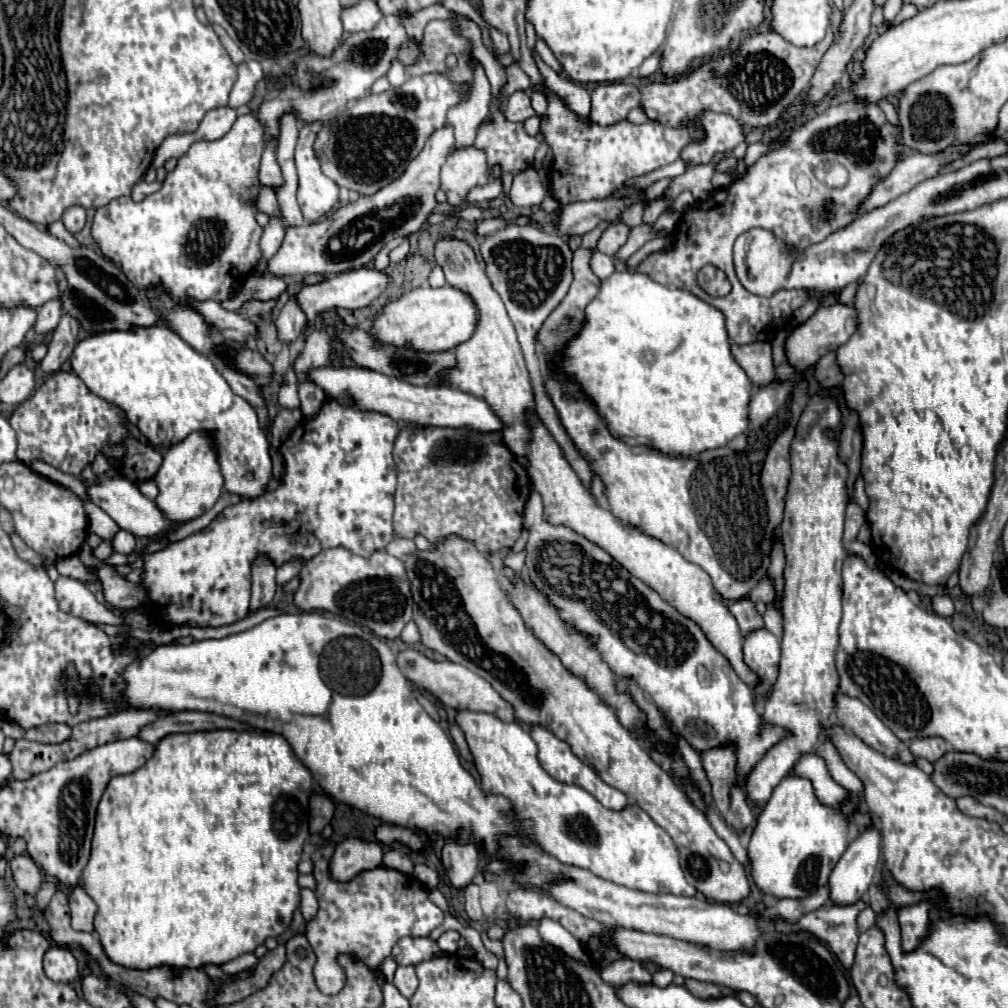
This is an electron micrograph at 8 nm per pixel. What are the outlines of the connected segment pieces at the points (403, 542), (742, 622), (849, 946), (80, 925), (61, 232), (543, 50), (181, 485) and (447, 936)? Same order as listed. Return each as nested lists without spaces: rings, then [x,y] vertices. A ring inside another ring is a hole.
[[[394,538],[394,540],[386,546],[386,550],[388,550],[392,556],[396,556],[396,558],[404,558],[404,556],[412,554],[412,550],[416,550],[416,544],[414,544],[414,540]]]
[[[744,598],[744,600],[736,600],[732,604],[728,604],[730,614],[738,620],[740,626],[740,634],[746,638],[752,630],[760,630],[764,626],[762,616],[758,614],[758,610],[754,608],[754,602]]]
[[[858,900],[848,906],[840,906],[834,902],[824,904],[822,908],[806,914],[796,924],[776,924],[776,930],[780,932],[798,932],[808,930],[820,940],[828,942],[832,952],[840,958],[840,962],[850,968],[854,962],[854,952],[858,944],[858,914],[866,910],[868,904],[864,900]]]
[[[74,886],[70,896],[70,920],[72,920],[72,928],[80,930],[80,932],[94,932],[94,914],[96,914],[96,904],[94,900],[86,894],[86,890],[82,886]]]
[[[61,220],[51,224],[51,228],[49,228],[49,231],[52,235],[65,240],[65,242],[73,248],[77,248],[78,246],[80,246],[76,238],[67,231]]]
[[[538,40],[538,42],[536,42],[536,52],[540,54],[540,58],[542,58],[542,60],[544,60],[544,62],[554,70],[554,72],[558,72],[558,74],[562,72],[562,66],[558,64],[558,60],[556,60],[556,58],[554,58],[554,54],[552,54],[552,50],[550,50],[542,40]]]
[[[206,430],[192,432],[186,440],[168,448],[162,466],[154,476],[154,482],[160,488],[156,504],[160,506],[160,510],[166,512],[170,520],[188,522],[210,510],[214,502],[220,498],[224,488],[224,476],[220,472],[220,462],[218,462],[218,452],[214,446],[212,432]]]
[[[448,930],[444,932],[440,938],[438,938],[438,946],[442,952],[448,952],[448,954],[454,954],[458,950],[458,940],[460,940],[460,934],[456,930]]]

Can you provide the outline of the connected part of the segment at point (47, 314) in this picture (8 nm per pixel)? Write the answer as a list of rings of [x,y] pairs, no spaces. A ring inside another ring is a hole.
[[[58,296],[38,308],[38,318],[36,318],[34,328],[38,334],[46,334],[58,326],[60,318],[62,318],[62,306],[60,306],[60,296]]]

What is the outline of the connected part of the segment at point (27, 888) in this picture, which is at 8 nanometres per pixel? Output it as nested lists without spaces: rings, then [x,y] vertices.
[[[16,856],[10,862],[10,868],[14,872],[14,880],[20,890],[24,890],[30,896],[36,896],[40,886],[44,884],[42,870],[32,862],[30,856]]]

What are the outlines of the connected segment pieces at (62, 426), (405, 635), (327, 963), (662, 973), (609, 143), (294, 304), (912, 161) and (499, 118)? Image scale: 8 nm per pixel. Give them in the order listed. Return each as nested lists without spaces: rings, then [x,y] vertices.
[[[58,370],[22,404],[16,406],[10,426],[18,436],[16,458],[26,466],[42,460],[66,474],[82,472],[98,452],[108,458],[122,458],[126,454],[126,440],[130,434],[126,414],[122,408],[92,394],[86,384],[74,374]]]
[[[408,622],[406,628],[402,630],[402,640],[406,644],[418,644],[420,642],[420,630],[416,626],[416,622]]]
[[[328,842],[312,852],[320,910],[316,918],[306,924],[306,938],[318,958],[314,966],[316,984],[324,994],[338,994],[344,986],[342,968],[336,964],[336,956],[340,952],[356,954],[370,970],[376,972],[400,938],[428,936],[444,920],[444,912],[428,898],[430,890],[416,878],[394,868],[378,866],[374,870],[364,870],[364,874],[358,874],[352,882],[336,882],[328,874],[328,862],[334,848],[336,844]]]
[[[654,970],[654,974],[652,974],[652,982],[660,988],[670,986],[672,980],[674,980],[674,974],[670,970]]]
[[[550,90],[546,92],[550,104],[540,124],[540,132],[544,134],[546,142],[550,144],[550,150],[554,152],[552,186],[554,196],[562,204],[608,198],[608,194],[620,188],[624,180],[678,160],[682,146],[690,138],[700,138],[700,134],[692,128],[666,128],[660,122],[652,120],[640,126],[622,120],[610,128],[602,128],[570,112],[568,108],[564,108],[564,102],[558,96],[554,96]]]
[[[290,296],[288,302],[286,302],[286,306],[276,316],[278,336],[282,340],[286,340],[286,342],[294,342],[298,338],[298,334],[302,332],[304,324],[306,324],[306,316],[300,310],[300,304],[298,304],[296,296]]]
[[[956,146],[956,148],[948,148],[942,154],[936,156],[926,156],[920,152],[910,152],[906,154],[892,170],[892,174],[884,176],[874,188],[872,194],[868,194],[868,198],[864,198],[864,202],[860,204],[860,214],[868,212],[868,210],[876,210],[884,204],[888,204],[890,200],[898,198],[900,194],[908,192],[910,188],[914,188],[918,182],[934,178],[940,170],[942,164],[960,158],[964,154],[968,154],[972,150],[972,146]]]
[[[502,112],[492,114],[492,124],[480,124],[478,136],[474,142],[476,148],[486,152],[488,166],[500,164],[504,174],[506,172],[522,172],[532,166],[534,152],[538,150],[540,142],[528,136],[522,124],[514,124],[504,120]]]

